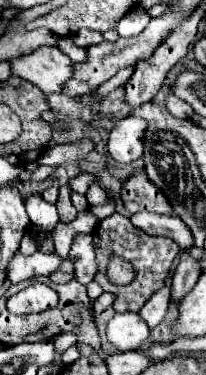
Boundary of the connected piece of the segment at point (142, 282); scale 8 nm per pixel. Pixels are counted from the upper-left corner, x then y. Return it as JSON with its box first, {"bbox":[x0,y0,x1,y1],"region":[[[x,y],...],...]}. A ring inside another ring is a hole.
{"bbox":[94,214,178,312],"region":[[[112,214],[110,218],[102,220],[98,224],[98,228],[94,230],[94,250],[96,250],[96,262],[98,262],[98,272],[94,276],[94,280],[100,284],[100,288],[104,292],[110,292],[116,296],[114,300],[114,310],[116,312],[140,312],[140,308],[144,306],[144,302],[164,286],[164,280],[168,278],[170,266],[178,254],[178,244],[162,238],[162,236],[148,236],[146,232],[140,232],[138,228],[132,226],[132,222],[122,216],[122,214]],[[110,254],[118,254],[126,260],[130,260],[136,268],[138,268],[138,278],[134,280],[134,284],[128,286],[114,286],[106,280],[106,264],[108,264],[108,256]]]}

